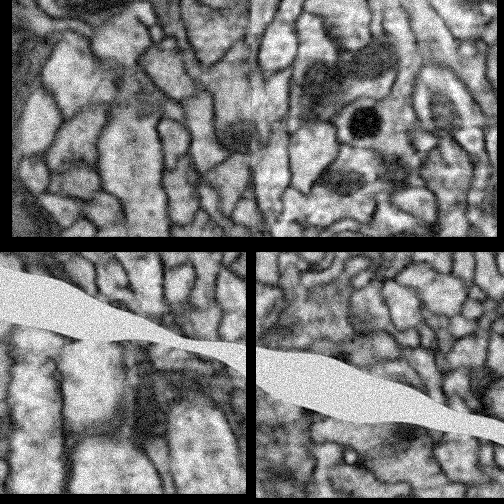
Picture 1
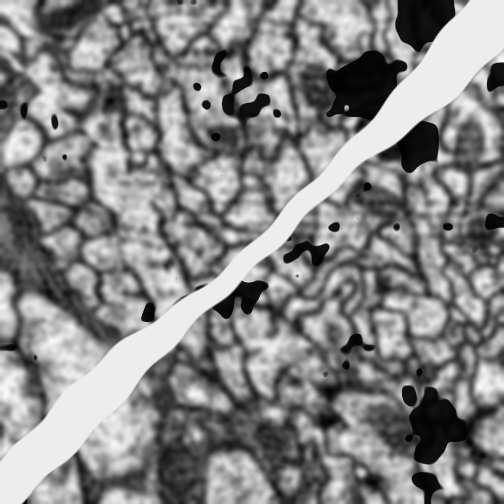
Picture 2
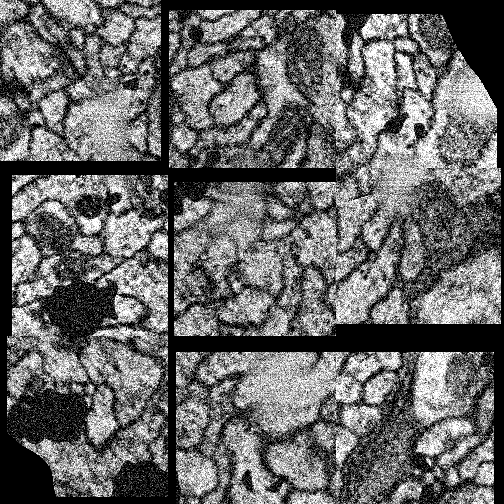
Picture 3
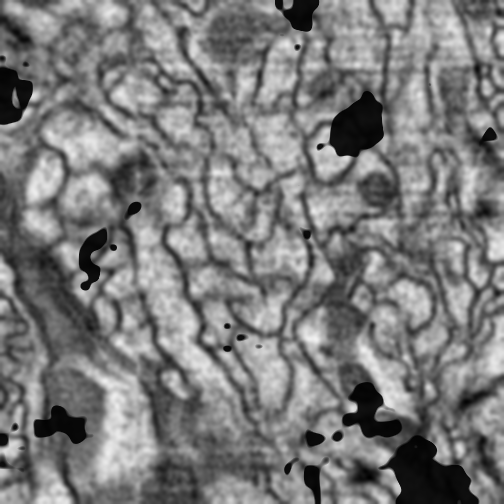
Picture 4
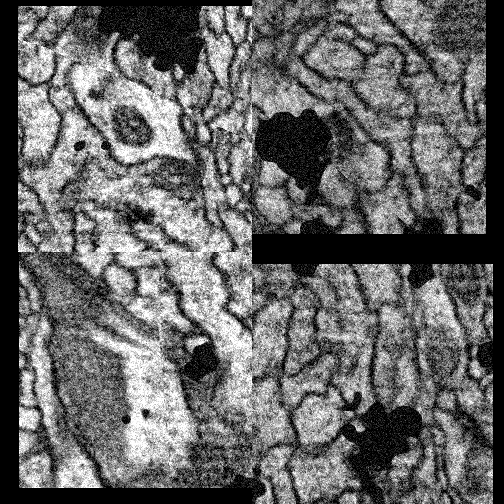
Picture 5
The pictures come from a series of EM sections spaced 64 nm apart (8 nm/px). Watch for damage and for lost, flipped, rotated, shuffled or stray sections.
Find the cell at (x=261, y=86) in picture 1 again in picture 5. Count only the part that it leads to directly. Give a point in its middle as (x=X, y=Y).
(x=270, y=424)

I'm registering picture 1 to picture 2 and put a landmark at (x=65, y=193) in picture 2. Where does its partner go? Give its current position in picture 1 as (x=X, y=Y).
(x=79, y=188)

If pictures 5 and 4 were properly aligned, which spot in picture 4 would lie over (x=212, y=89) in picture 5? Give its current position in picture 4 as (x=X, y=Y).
(x=450, y=336)

